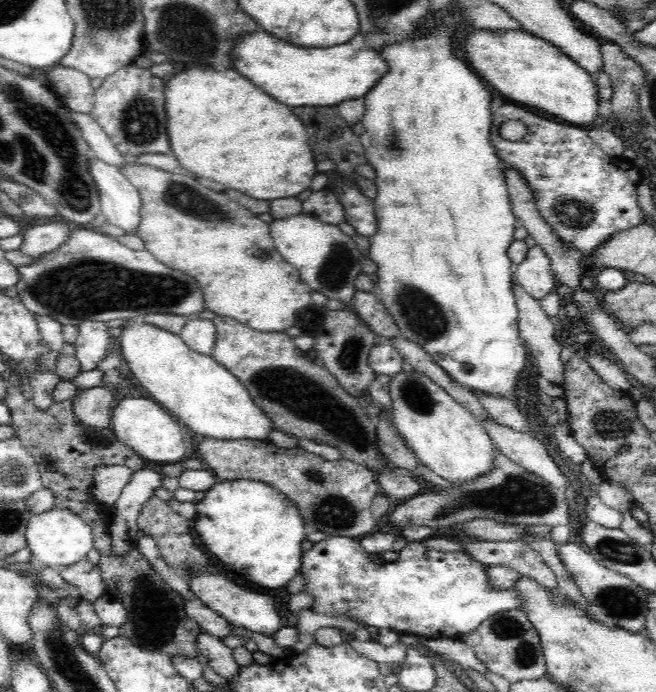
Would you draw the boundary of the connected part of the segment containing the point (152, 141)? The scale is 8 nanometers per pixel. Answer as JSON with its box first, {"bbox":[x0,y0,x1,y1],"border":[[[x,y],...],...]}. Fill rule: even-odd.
{"bbox":[91,64,170,156],"border":[[[128,64],[108,75],[103,83],[95,88],[95,105],[91,112],[92,117],[108,135],[112,144],[122,153],[130,156],[142,156],[142,154],[168,154],[170,141],[168,138],[168,117],[164,106],[164,78],[156,77],[149,69]]]}

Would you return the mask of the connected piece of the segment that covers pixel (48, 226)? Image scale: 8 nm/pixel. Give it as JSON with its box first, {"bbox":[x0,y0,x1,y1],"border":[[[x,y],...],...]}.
{"bbox":[19,222,74,258],"border":[[[49,222],[41,225],[33,223],[33,228],[22,232],[24,243],[19,251],[36,258],[60,249],[70,238],[74,225],[62,222]]]}

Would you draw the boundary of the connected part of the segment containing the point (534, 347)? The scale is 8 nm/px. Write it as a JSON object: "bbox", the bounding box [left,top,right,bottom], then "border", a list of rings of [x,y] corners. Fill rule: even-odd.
{"bbox":[513,282,566,386],"border":[[[513,282],[513,293],[517,303],[518,310],[518,332],[522,342],[525,343],[530,359],[533,362],[533,367],[539,372],[539,378],[542,384],[557,384],[557,386],[565,386],[566,378],[565,365],[560,359],[560,352],[562,352],[562,345],[554,339],[554,325],[546,312],[542,310],[540,304],[536,299],[532,298],[524,289]]]}

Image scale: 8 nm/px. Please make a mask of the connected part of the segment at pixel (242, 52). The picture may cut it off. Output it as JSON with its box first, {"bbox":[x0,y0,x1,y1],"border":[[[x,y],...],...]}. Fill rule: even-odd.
{"bbox":[232,29,390,106],"border":[[[259,29],[253,34],[244,36],[254,36],[246,38],[246,42],[235,42],[233,47],[232,68],[240,72],[242,76],[250,78],[258,88],[262,88],[266,94],[274,96],[276,102],[286,104],[286,106],[337,106],[344,100],[356,100],[365,97],[371,89],[378,83],[378,80],[388,74],[390,66],[381,54],[374,50],[354,50],[350,44],[342,46],[332,46],[332,48],[318,48],[318,50],[306,50],[298,46],[290,46],[265,30]]]}

